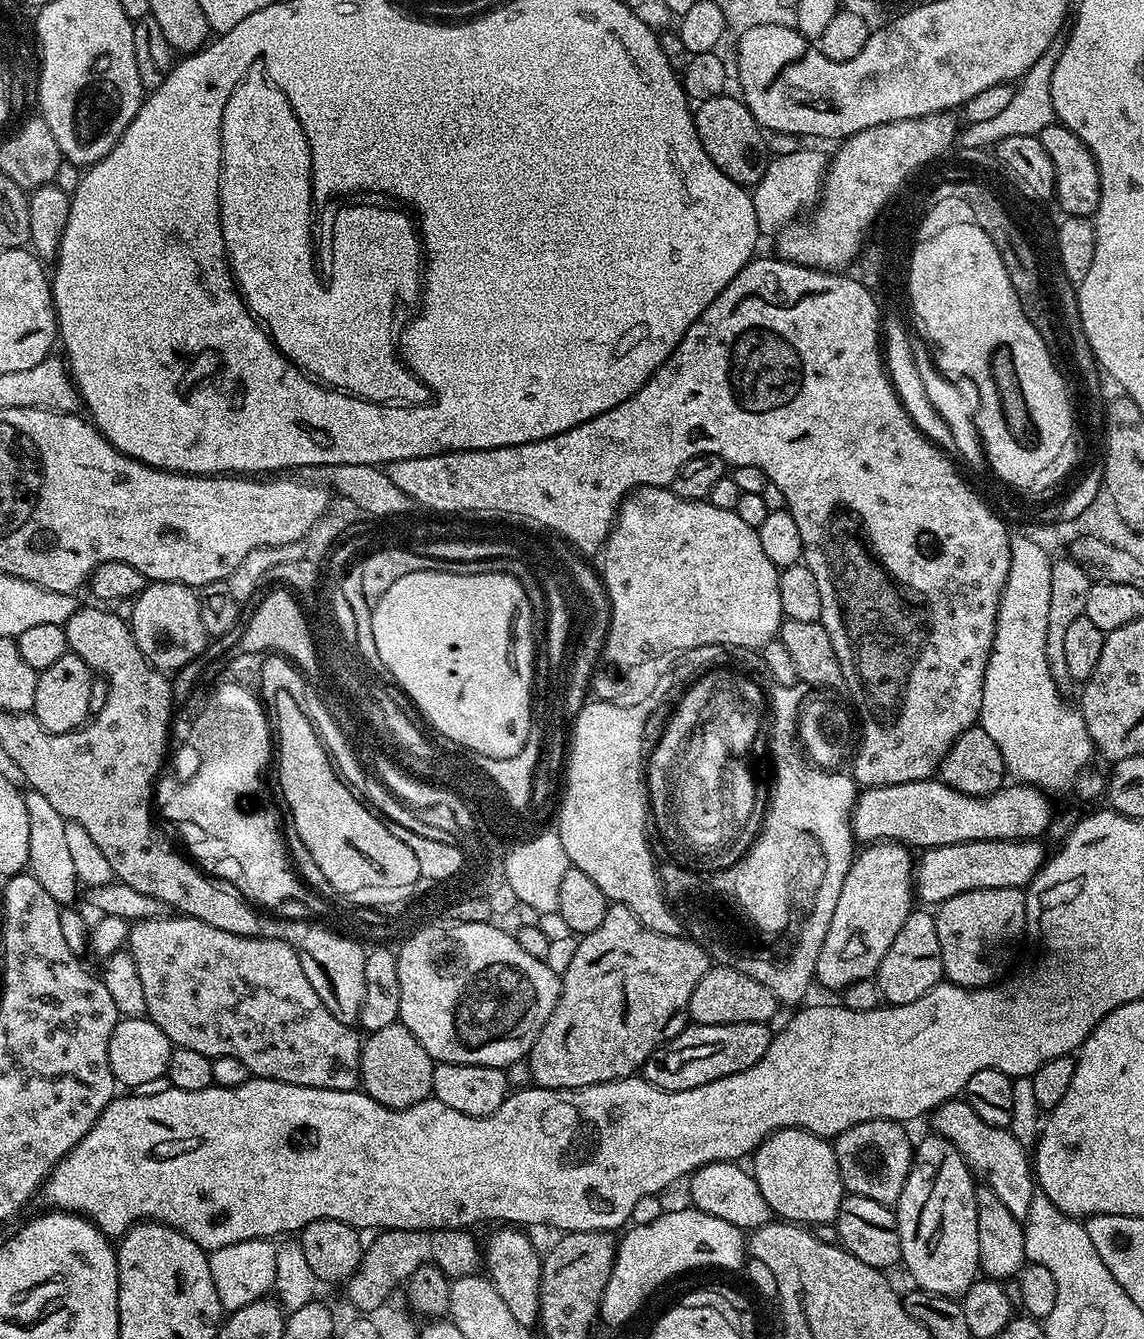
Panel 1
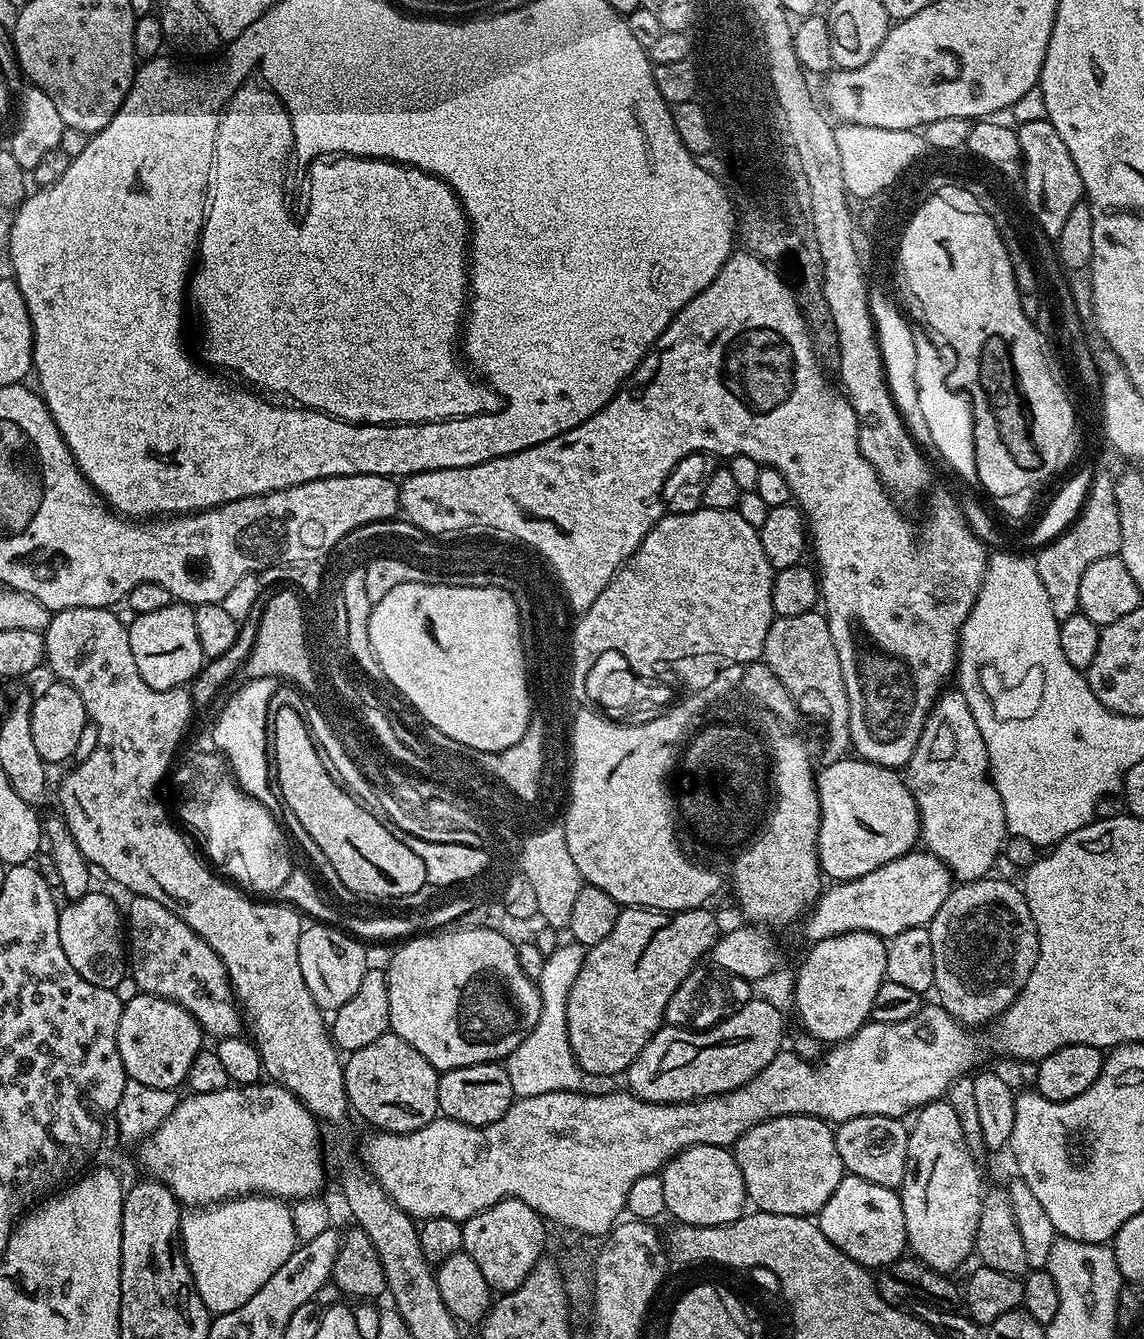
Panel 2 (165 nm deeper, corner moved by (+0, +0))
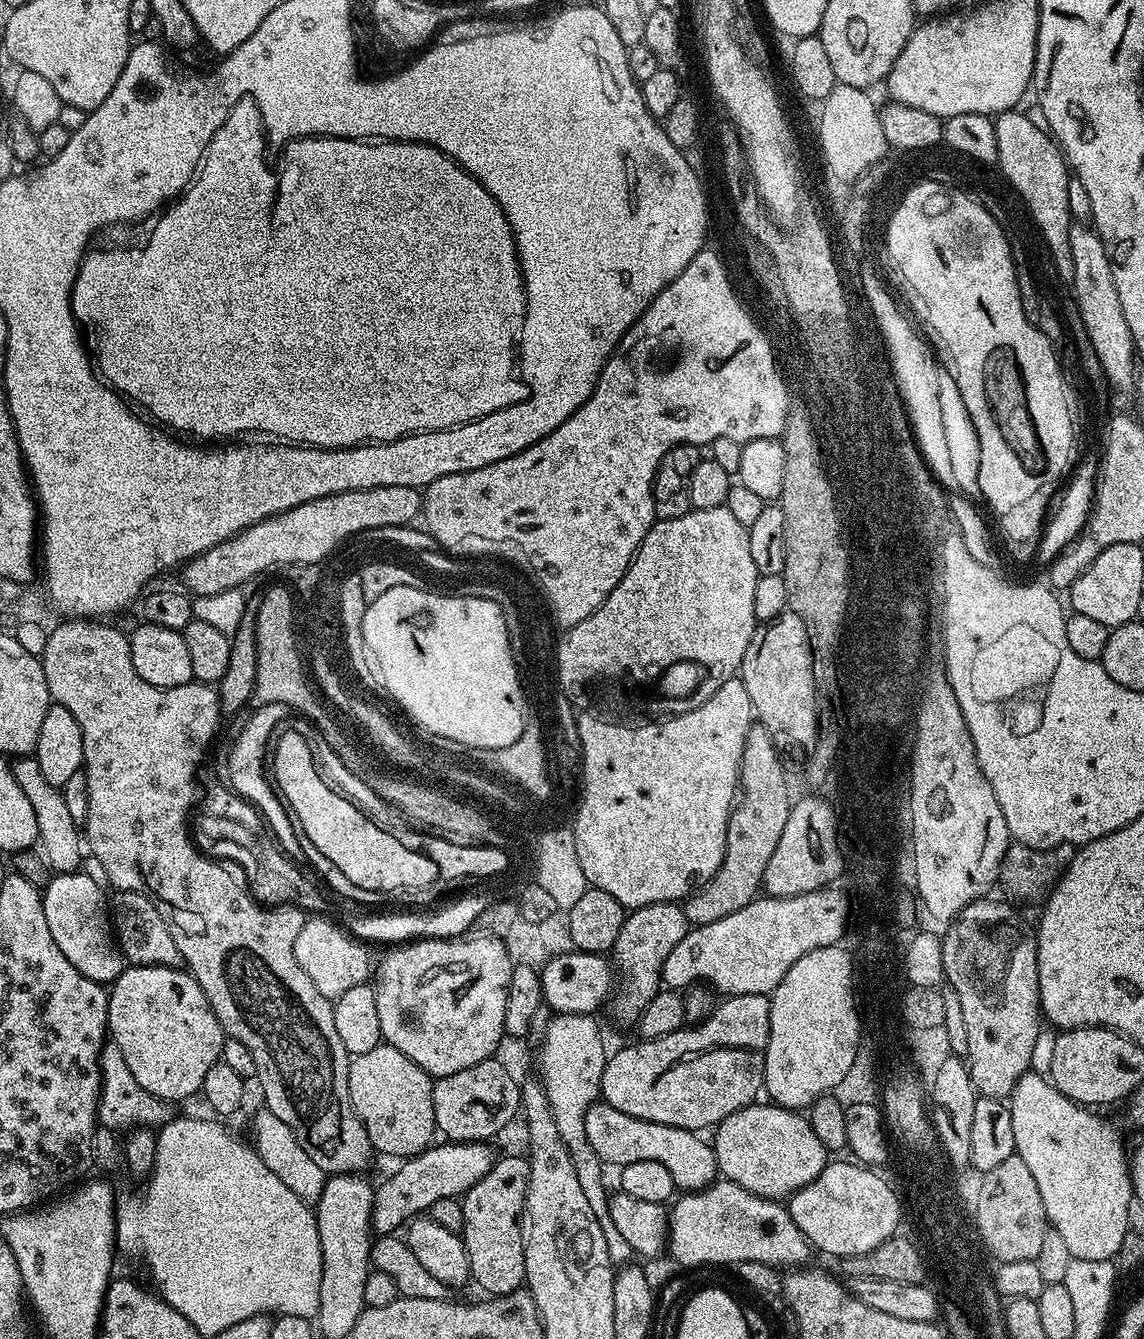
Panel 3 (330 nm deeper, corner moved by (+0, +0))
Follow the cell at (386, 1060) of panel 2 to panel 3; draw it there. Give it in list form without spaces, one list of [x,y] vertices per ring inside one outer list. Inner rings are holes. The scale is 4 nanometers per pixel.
[[[381,1042],[374,1050],[351,1057],[348,1066],[348,1093],[373,1149],[384,1156],[407,1158],[424,1152],[433,1143],[438,1129],[434,1118],[433,1077],[402,1050]]]

